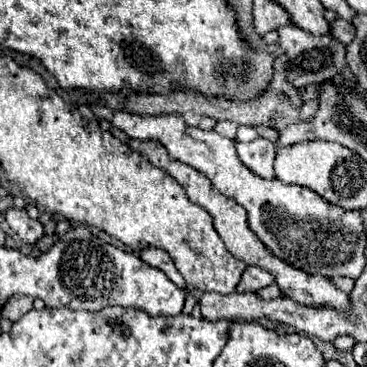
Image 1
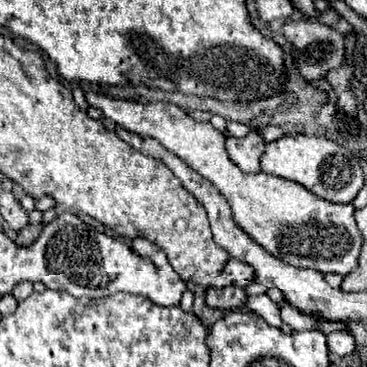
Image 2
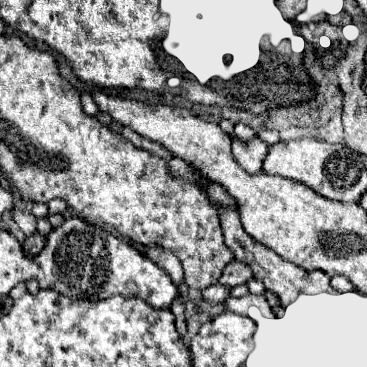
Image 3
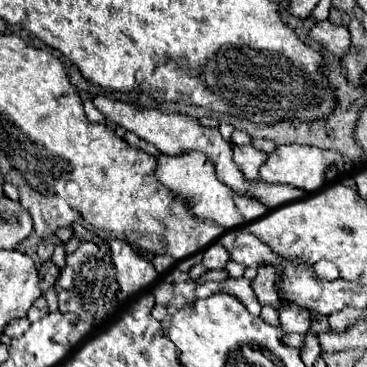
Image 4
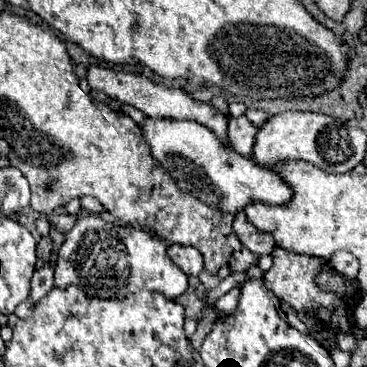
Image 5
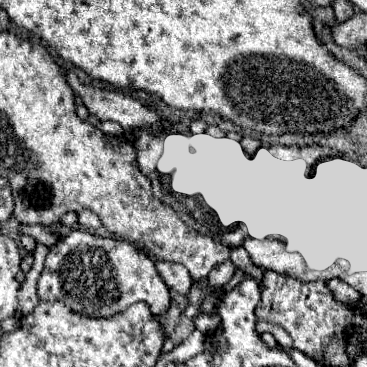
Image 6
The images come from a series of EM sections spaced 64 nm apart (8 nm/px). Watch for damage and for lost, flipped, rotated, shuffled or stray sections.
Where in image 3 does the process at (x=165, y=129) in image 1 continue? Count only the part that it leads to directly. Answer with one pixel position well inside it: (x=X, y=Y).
(x=303, y=228)

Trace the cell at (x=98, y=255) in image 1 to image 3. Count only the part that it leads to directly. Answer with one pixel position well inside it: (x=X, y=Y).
(x=78, y=260)

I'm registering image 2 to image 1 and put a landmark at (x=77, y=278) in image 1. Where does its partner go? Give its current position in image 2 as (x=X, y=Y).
(x=63, y=262)

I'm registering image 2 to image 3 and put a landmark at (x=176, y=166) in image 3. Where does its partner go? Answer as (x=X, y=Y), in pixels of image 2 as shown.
(x=167, y=166)

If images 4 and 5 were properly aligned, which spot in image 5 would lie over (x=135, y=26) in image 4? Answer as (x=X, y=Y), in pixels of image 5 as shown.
(x=131, y=0)

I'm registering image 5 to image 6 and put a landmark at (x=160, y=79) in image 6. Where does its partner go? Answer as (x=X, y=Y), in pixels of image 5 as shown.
(x=159, y=55)

